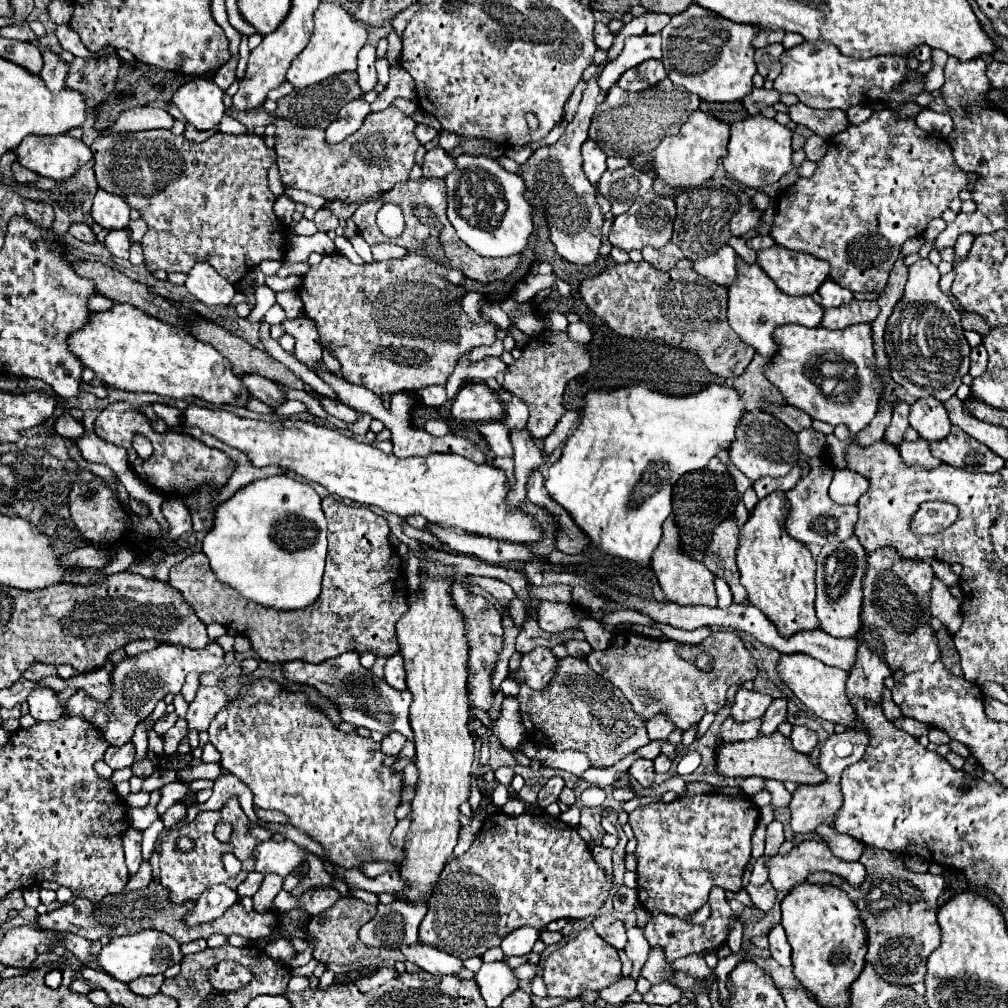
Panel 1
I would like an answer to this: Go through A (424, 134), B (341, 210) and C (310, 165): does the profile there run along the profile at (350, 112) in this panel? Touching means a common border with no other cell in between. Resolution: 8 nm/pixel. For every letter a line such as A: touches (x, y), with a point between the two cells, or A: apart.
A: apart
B: apart
C: touches (348, 135)

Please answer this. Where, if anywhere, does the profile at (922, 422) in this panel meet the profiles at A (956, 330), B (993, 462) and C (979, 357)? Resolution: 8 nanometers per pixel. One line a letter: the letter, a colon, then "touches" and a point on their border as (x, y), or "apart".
A: touches (931, 396)
B: touches (944, 437)
C: apart

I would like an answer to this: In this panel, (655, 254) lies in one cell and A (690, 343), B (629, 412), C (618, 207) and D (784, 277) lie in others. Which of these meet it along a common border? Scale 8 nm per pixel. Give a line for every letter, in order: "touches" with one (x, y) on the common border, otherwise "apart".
A: touches (660, 269)
B: apart
C: apart
D: apart

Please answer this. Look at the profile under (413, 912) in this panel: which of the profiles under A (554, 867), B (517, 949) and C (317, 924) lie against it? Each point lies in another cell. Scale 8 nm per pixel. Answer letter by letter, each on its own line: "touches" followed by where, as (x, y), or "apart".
A: touches (422, 919)
B: apart
C: touches (362, 925)

